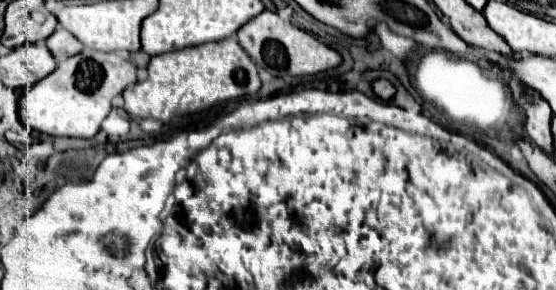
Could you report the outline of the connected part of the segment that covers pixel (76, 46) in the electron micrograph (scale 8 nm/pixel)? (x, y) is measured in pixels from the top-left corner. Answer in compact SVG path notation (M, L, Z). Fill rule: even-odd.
M58 27L54 29L54 33L46 39L46 47L50 49L50 53L54 55L56 61L64 61L70 55L76 55L82 49L82 43L76 41L76 37L72 37L72 33L68 33L66 29Z

